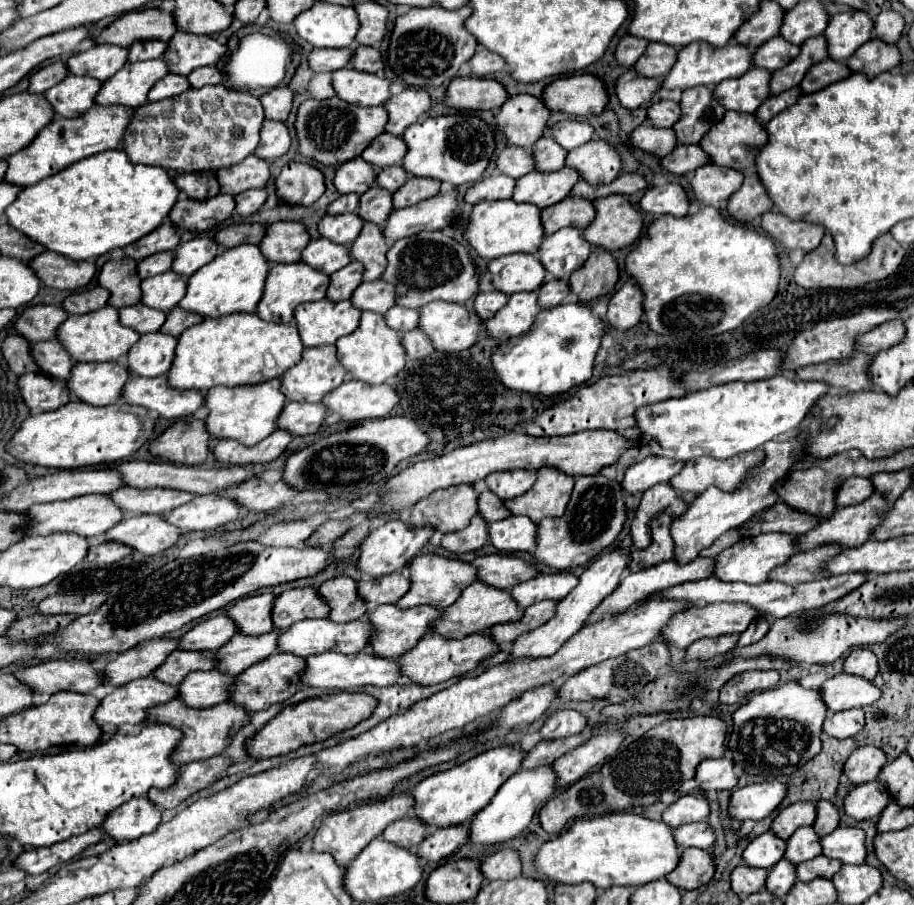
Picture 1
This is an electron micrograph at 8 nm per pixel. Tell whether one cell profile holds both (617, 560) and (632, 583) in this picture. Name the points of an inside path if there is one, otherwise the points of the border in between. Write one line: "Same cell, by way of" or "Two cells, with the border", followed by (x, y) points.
Two cells, with the border (588, 623), (594, 611), (620, 586), (627, 571)

